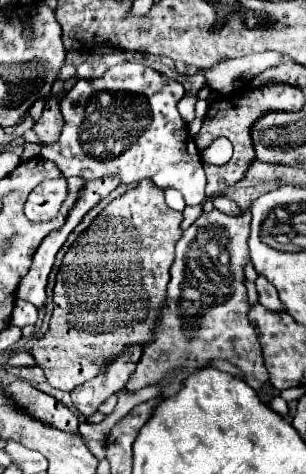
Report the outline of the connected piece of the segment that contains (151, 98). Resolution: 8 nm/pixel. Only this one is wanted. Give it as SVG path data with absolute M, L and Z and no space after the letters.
M125 61L109 67L99 79L79 79L65 95L61 113L65 119L63 133L57 143L43 145L41 157L53 161L65 177L101 179L101 175L121 175L121 183L135 183L151 179L159 189L173 187L183 193L187 205L201 205L205 201L205 171L201 155L187 133L187 123L177 111L185 89L179 81L143 65L143 61Z

